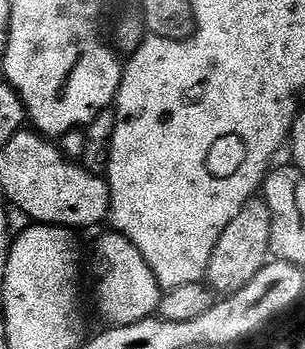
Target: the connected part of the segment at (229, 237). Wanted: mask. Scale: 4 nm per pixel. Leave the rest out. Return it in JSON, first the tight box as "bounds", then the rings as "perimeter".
{"bounds":[206,197,272,297],"perimeter":[[[253,197],[250,202],[241,207],[238,217],[222,229],[222,237],[218,245],[214,245],[214,253],[210,257],[206,282],[217,296],[227,297],[238,293],[238,289],[246,289],[262,268],[270,262],[270,233],[272,218],[270,209],[263,198]]]}

